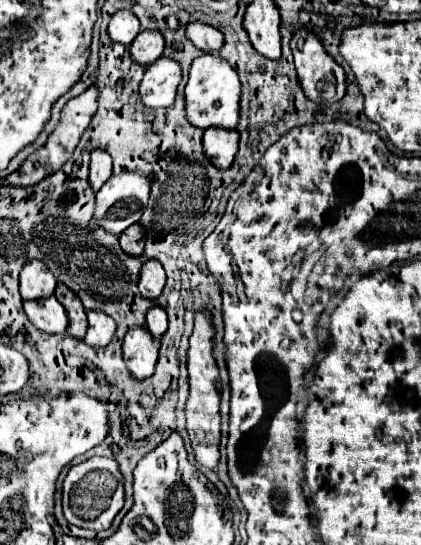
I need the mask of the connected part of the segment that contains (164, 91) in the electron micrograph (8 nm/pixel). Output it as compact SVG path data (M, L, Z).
M161 57L147 67L145 77L139 85L139 95L145 107L161 109L169 107L175 99L177 85L181 81L181 67L177 61Z

